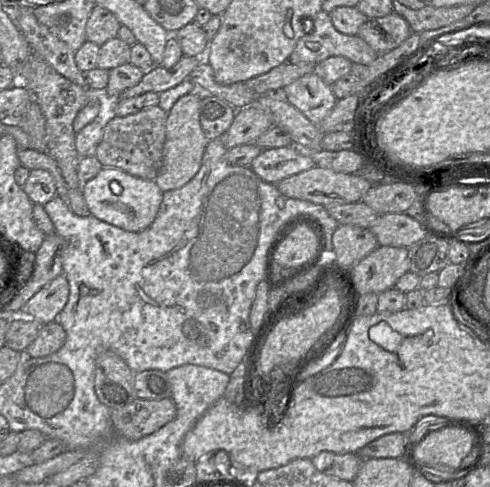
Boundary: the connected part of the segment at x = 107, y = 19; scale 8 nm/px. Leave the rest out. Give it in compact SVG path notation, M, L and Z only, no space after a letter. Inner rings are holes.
M95 5L86 23L86 40L101 46L117 37L120 26L113 13L102 6Z

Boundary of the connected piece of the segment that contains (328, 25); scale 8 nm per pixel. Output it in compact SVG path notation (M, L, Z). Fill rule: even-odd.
M320 10L314 18L304 19L303 26L309 28L309 32L298 40L288 58L290 63L318 64L329 57L342 56L352 63L370 65L378 57L378 53L358 35L339 32L326 11Z

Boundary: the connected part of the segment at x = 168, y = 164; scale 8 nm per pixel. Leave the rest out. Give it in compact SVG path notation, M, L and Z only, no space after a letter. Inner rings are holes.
M191 92L180 97L168 112L162 166L155 179L163 192L183 187L200 169L208 143L200 125L200 102L201 93Z

